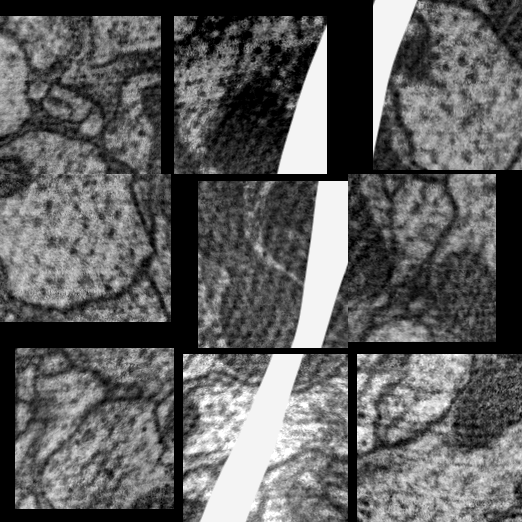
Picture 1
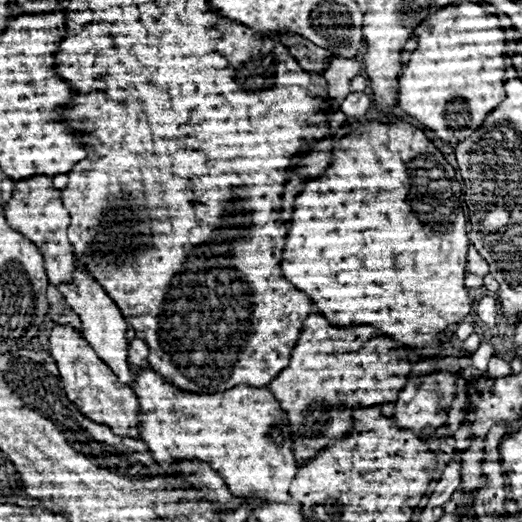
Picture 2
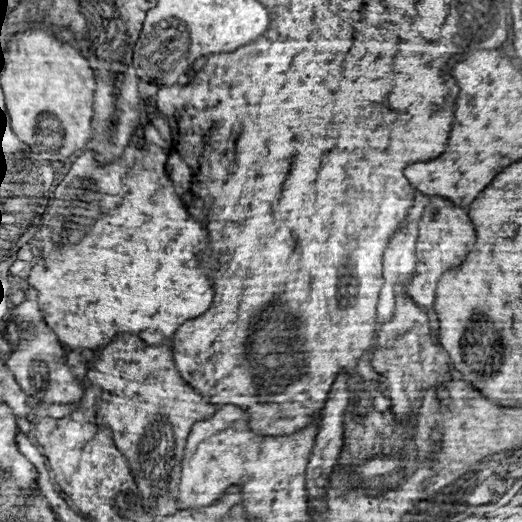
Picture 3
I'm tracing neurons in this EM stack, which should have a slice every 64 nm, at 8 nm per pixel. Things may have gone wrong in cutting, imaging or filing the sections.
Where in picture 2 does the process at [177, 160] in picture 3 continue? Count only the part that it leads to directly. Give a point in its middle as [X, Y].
[315, 162]

